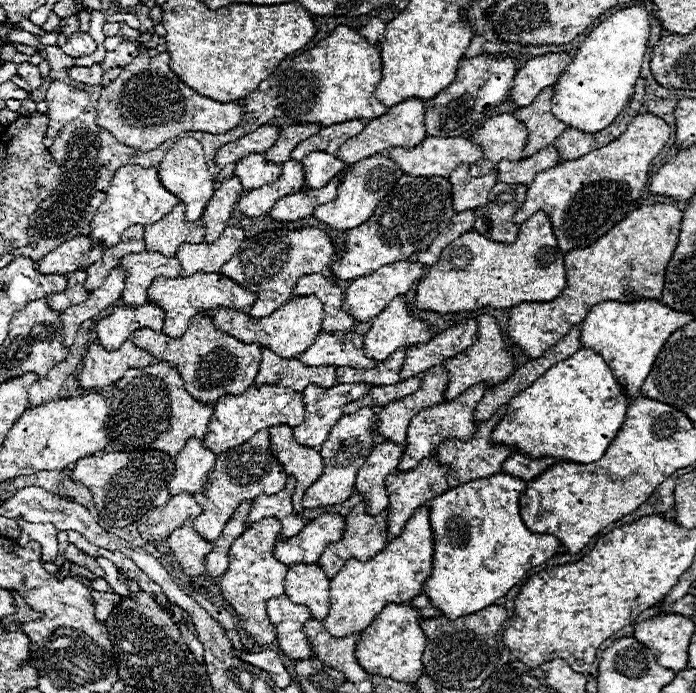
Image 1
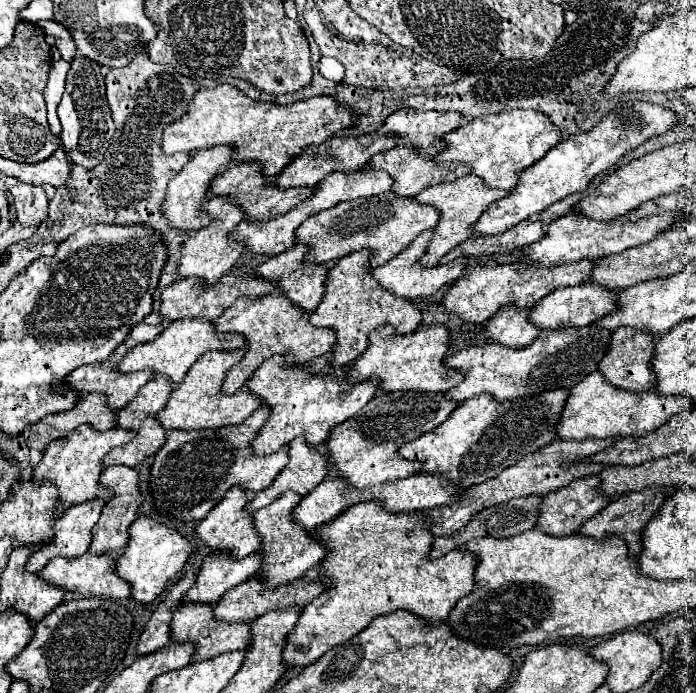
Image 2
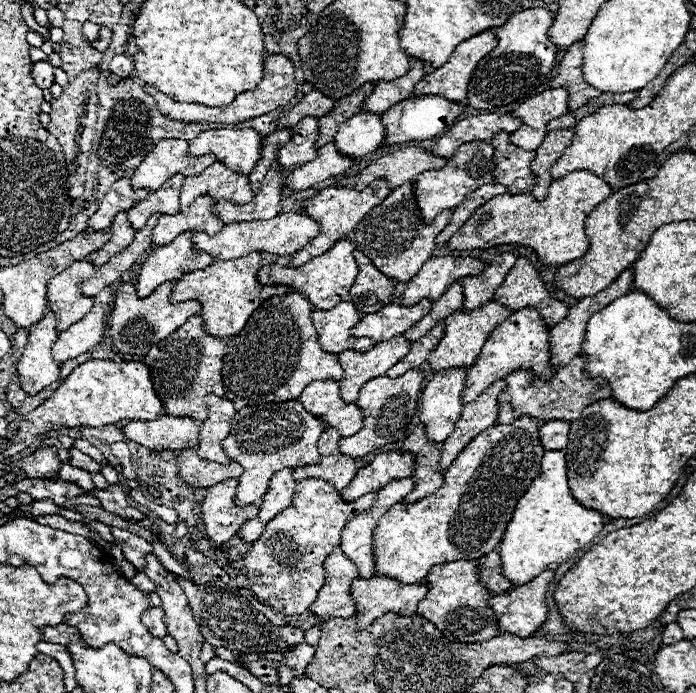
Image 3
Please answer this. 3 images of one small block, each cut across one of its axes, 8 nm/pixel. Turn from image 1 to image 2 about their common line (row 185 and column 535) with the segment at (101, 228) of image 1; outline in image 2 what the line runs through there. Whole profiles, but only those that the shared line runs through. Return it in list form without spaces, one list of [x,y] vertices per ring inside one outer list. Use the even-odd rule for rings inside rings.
[[[512,110],[476,118],[448,136],[444,136],[444,150],[434,156],[434,162],[462,162],[470,168],[470,174],[482,178],[484,186],[512,190],[518,182],[516,172],[538,162],[550,148],[560,142],[556,126],[536,110]]]

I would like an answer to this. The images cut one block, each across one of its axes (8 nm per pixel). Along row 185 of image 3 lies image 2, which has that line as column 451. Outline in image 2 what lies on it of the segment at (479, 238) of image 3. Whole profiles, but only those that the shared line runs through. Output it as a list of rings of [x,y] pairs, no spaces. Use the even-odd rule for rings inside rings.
[[[362,502],[344,510],[334,520],[312,532],[314,540],[326,548],[326,556],[320,562],[320,578],[326,588],[316,596],[300,614],[296,628],[288,634],[286,646],[282,652],[282,664],[288,670],[304,668],[316,662],[330,648],[346,642],[364,630],[374,618],[390,614],[396,610],[406,610],[422,618],[426,624],[440,624],[448,618],[448,612],[454,604],[464,598],[474,588],[474,556],[464,550],[452,550],[438,560],[428,560],[430,546],[434,536],[430,534],[430,520],[420,512],[392,514],[382,508],[380,502]]]

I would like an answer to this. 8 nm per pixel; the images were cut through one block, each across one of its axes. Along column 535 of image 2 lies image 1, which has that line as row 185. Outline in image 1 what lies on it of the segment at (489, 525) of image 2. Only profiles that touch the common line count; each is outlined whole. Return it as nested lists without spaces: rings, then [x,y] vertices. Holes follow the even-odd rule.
[[[496,184],[490,194],[490,202],[482,208],[476,208],[474,230],[484,238],[494,242],[510,244],[518,236],[518,224],[514,224],[514,214],[526,200],[524,184]]]

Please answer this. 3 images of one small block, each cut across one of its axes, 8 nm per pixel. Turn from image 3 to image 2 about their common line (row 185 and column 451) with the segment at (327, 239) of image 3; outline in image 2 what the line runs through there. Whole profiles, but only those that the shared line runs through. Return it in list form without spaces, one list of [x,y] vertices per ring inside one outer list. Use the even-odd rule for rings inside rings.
[[[444,326],[420,328],[406,336],[396,336],[392,328],[376,328],[368,336],[366,350],[358,356],[346,374],[348,384],[360,384],[376,378],[382,392],[446,392],[462,380],[462,374],[442,366],[448,352],[448,330]]]

